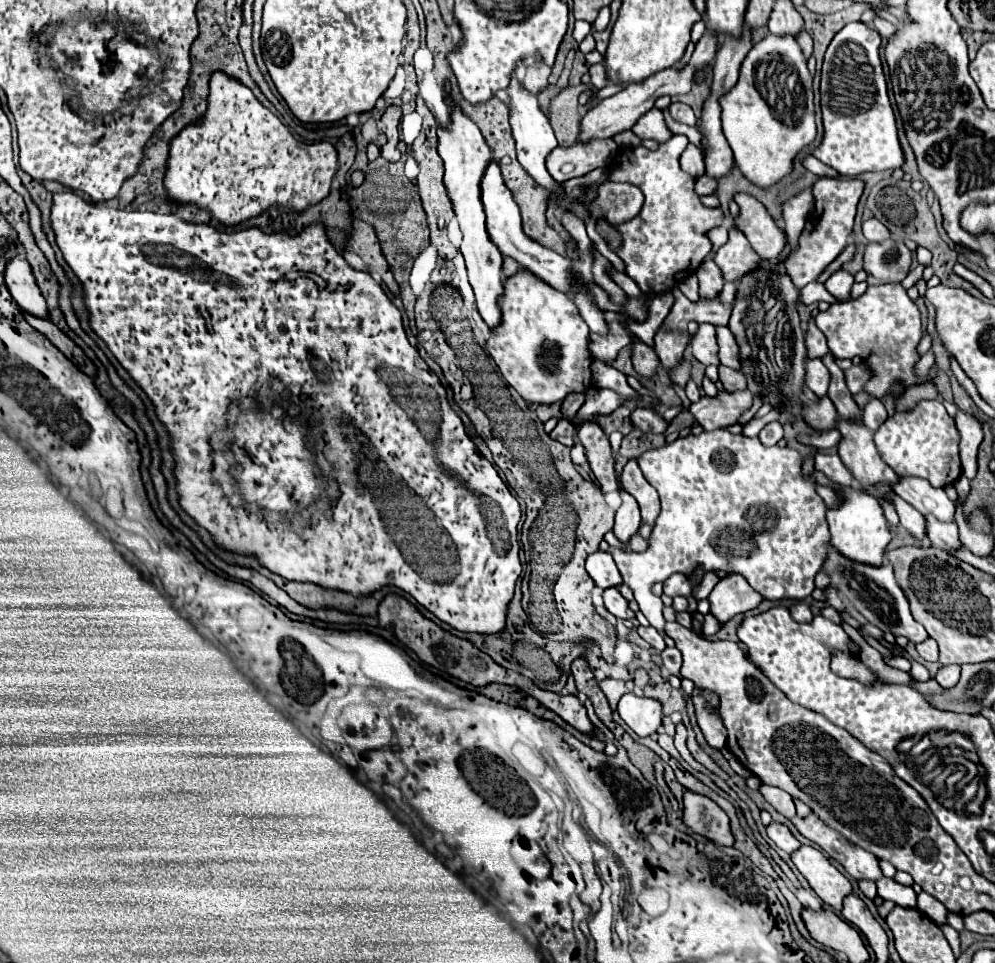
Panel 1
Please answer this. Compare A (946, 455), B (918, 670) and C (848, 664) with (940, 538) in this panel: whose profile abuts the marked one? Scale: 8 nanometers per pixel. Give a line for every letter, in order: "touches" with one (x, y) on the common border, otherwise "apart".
A: apart
B: apart
C: apart

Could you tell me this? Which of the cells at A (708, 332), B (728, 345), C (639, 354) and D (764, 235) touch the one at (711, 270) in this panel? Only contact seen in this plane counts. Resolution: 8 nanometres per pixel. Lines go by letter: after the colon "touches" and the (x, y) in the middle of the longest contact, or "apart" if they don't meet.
A: apart
B: apart
C: apart
D: apart

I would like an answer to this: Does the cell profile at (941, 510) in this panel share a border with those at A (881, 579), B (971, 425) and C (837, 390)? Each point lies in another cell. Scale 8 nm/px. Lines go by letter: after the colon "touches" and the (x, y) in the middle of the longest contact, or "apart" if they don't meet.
A: apart
B: apart
C: apart

